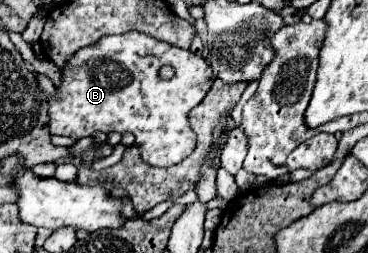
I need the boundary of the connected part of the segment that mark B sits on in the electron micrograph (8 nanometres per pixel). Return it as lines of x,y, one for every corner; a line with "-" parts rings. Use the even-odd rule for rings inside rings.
128,31
122,35
106,35
102,37
102,41
88,45
86,49
80,49
78,53
74,53
74,57
70,57
70,65
66,65
66,69
60,69
60,73
62,83
60,87
56,87
56,93
48,97
48,117
52,135
82,139
96,131
130,131
136,137
134,145
140,147
144,161
156,167
174,165
192,153
196,145
196,135
188,123
188,111
204,99
204,95
210,91
214,83
214,73
202,57
190,53
188,49
178,49
170,43
162,43
146,33
-
162,65
174,67
176,73
172,79
162,81
158,77
158,69

